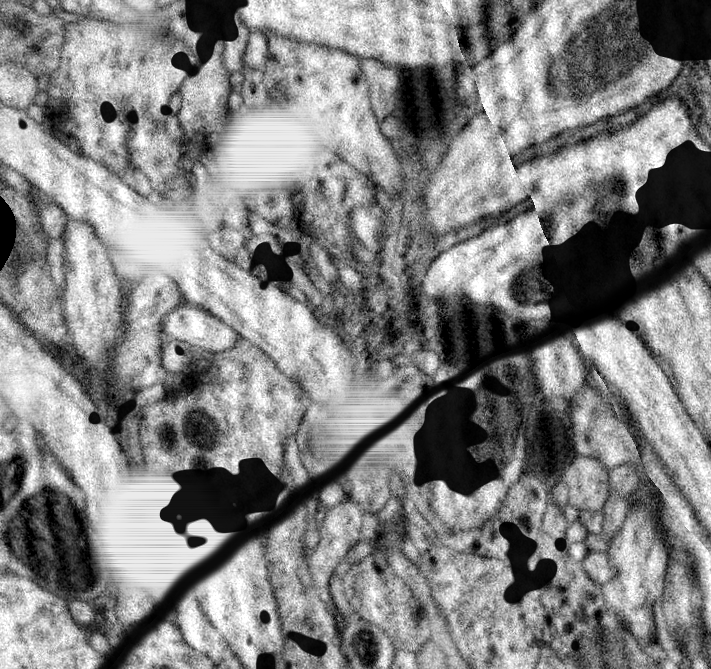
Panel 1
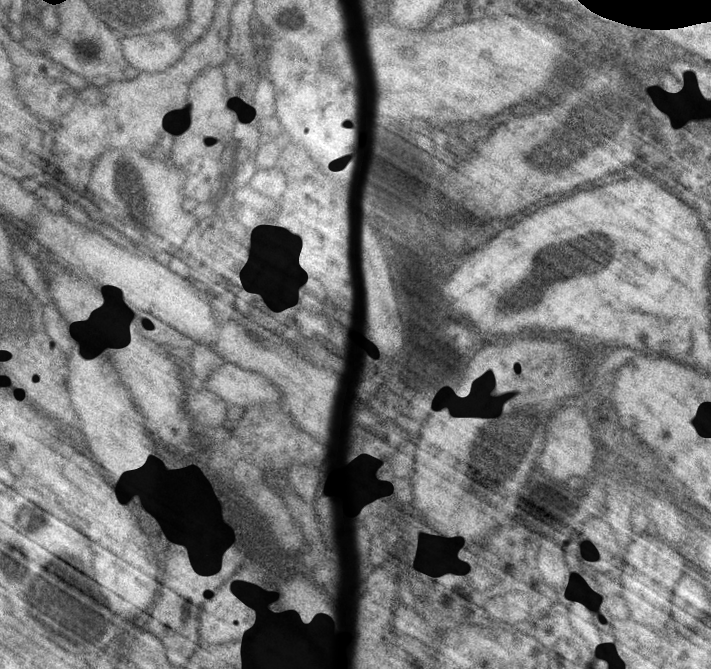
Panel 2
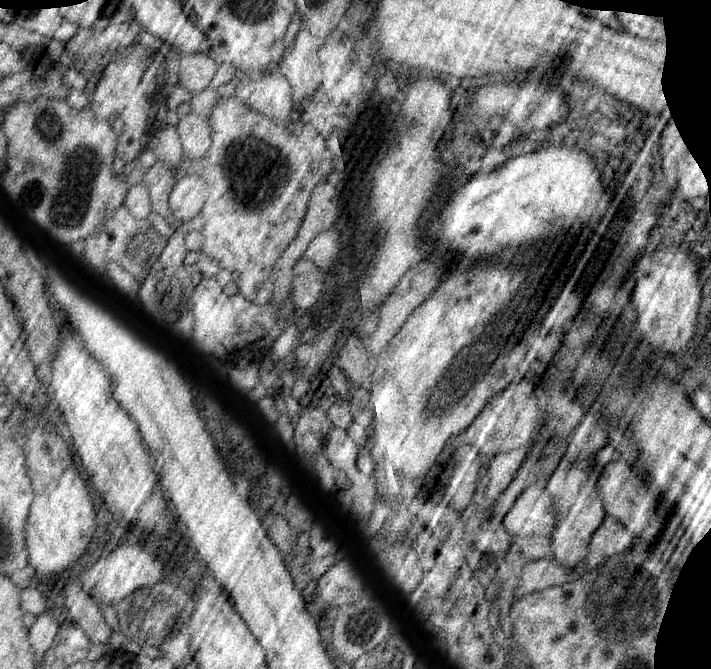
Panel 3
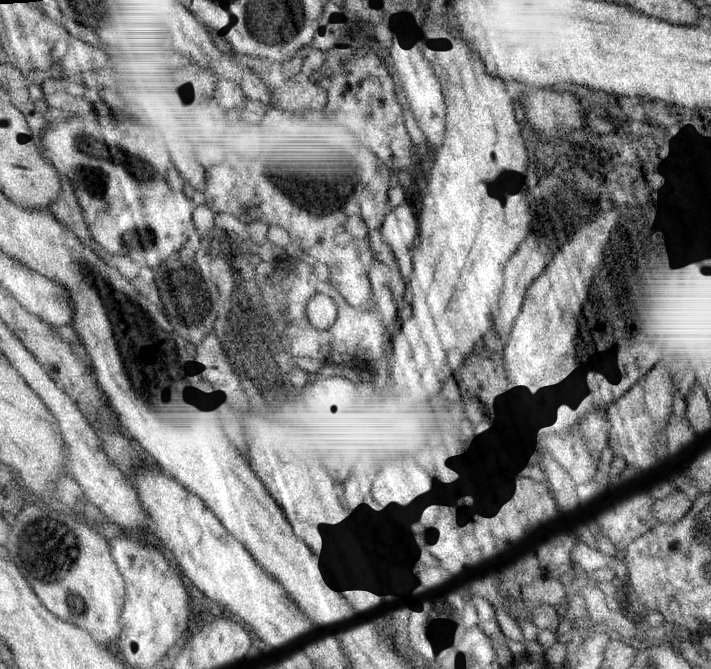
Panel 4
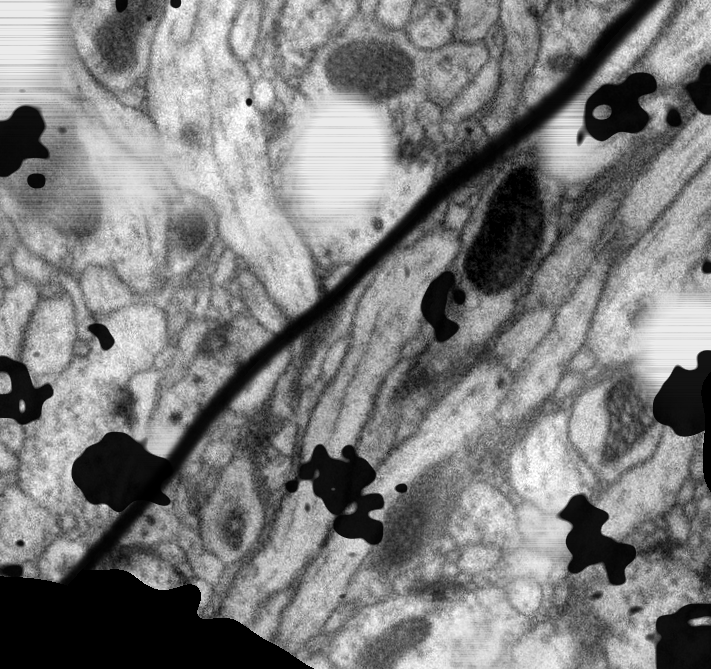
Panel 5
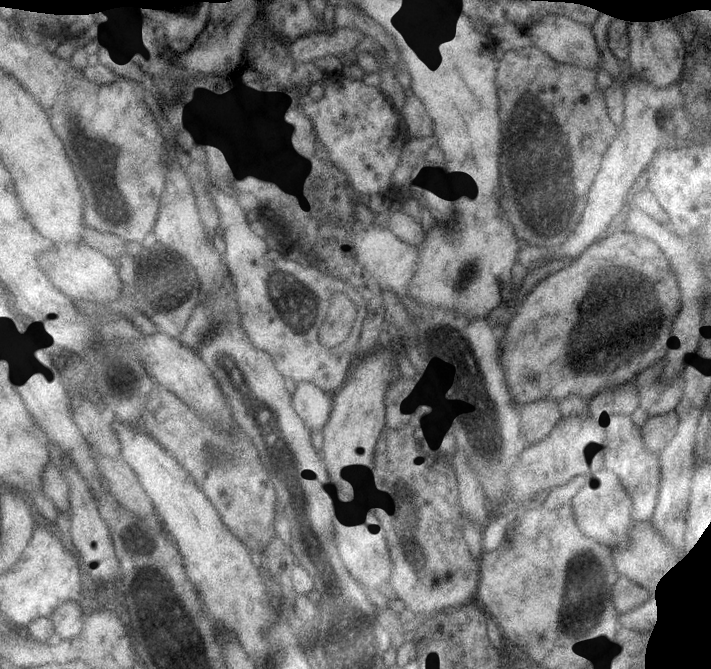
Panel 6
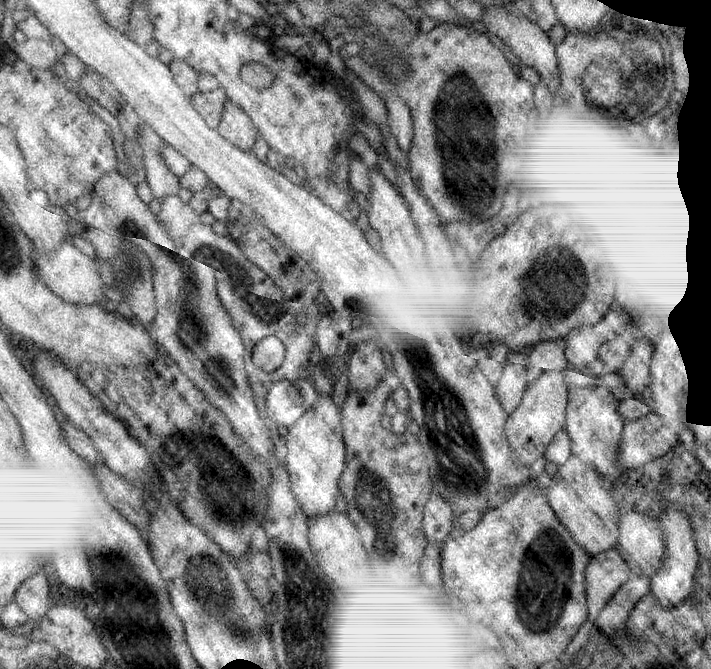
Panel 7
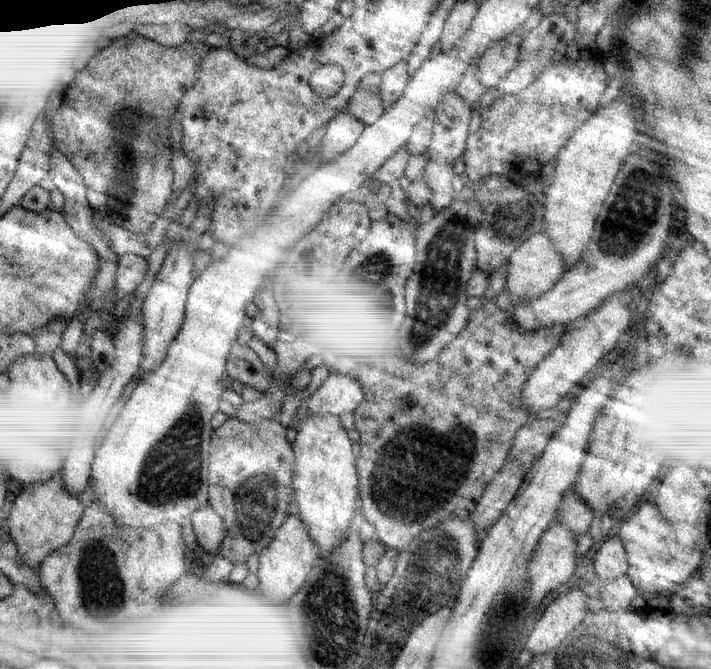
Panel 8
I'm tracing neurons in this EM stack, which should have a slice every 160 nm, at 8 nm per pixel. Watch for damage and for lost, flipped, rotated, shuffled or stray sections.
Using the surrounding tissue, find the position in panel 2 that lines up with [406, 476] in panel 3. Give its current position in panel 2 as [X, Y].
[486, 506]

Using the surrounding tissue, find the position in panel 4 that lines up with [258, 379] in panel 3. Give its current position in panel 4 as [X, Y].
[366, 374]

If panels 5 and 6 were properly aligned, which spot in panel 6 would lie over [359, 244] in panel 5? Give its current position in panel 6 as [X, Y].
[294, 355]

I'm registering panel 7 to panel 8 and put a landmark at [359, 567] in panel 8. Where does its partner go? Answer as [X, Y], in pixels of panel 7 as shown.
[281, 584]

